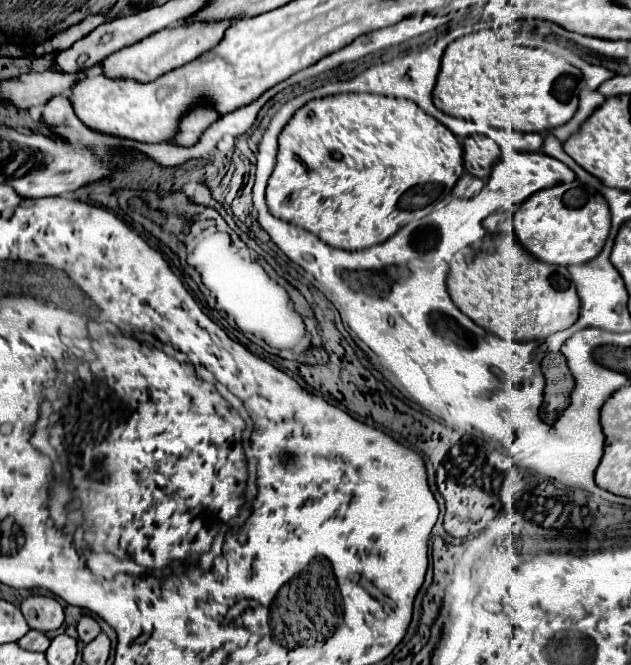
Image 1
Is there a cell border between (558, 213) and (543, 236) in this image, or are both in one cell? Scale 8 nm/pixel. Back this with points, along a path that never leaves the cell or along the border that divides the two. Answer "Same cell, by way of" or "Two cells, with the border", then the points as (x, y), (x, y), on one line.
Same cell, by way of (566, 224), (556, 228), (543, 234)

